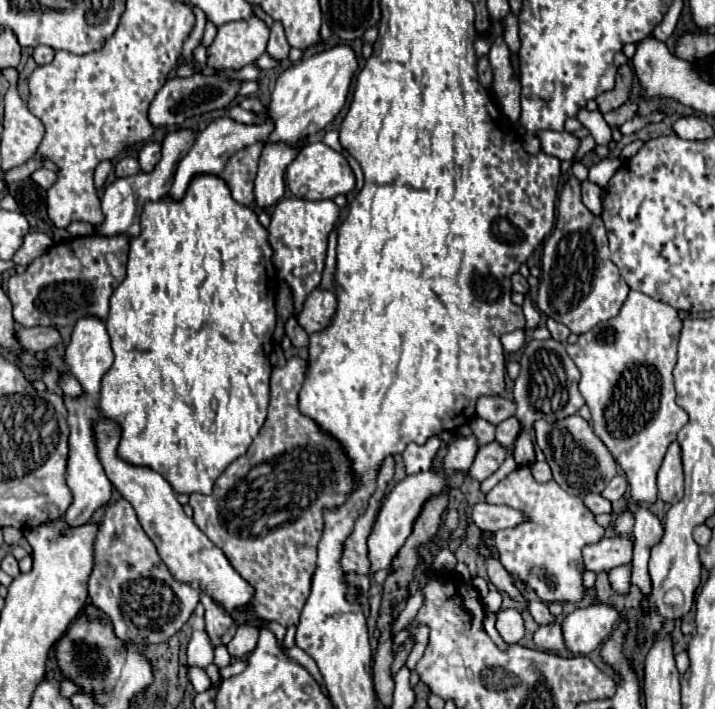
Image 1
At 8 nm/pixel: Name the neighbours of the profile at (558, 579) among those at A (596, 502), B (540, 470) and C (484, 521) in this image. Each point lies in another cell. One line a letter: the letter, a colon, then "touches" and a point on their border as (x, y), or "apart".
A: touches (587, 507)
B: touches (538, 480)
C: touches (511, 508)

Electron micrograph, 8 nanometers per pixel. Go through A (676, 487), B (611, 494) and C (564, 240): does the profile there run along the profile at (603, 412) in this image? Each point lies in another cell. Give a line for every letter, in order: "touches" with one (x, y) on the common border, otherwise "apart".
A: touches (659, 468)
B: touches (624, 479)
C: touches (609, 319)

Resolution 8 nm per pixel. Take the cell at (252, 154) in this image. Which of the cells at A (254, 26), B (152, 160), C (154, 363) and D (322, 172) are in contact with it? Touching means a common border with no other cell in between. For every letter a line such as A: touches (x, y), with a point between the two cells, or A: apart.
A: apart
B: apart
C: touches (231, 195)
D: apart

